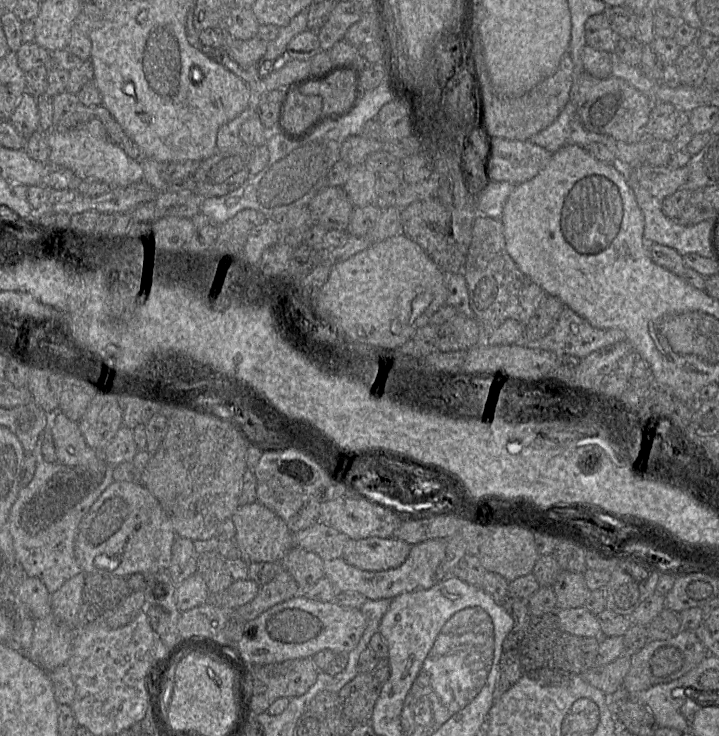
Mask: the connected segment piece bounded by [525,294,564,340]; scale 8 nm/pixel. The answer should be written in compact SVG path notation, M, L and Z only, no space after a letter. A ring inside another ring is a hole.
M545 294L525 325L525 339L536 340L545 336L557 323L563 307L559 298Z

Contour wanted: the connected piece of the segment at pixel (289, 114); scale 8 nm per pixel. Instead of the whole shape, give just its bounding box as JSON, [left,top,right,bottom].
[283,90,323,132]

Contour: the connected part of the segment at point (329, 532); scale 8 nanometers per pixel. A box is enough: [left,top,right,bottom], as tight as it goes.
[293,522,349,561]

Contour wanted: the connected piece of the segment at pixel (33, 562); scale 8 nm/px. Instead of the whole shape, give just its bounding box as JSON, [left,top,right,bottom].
[8,431,114,594]

